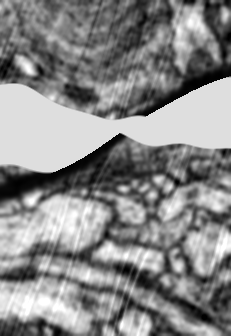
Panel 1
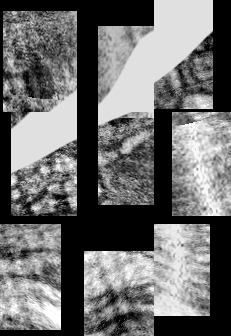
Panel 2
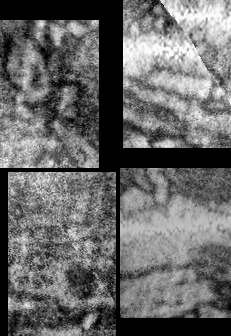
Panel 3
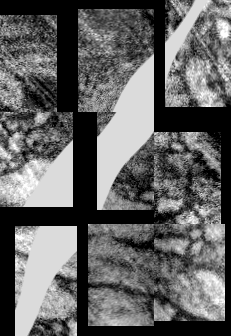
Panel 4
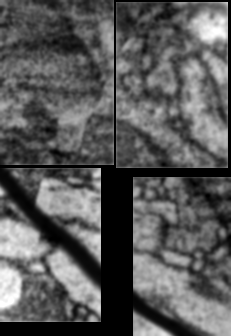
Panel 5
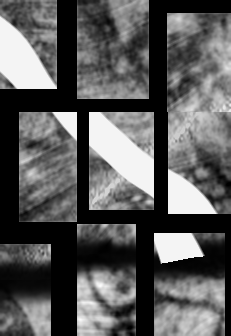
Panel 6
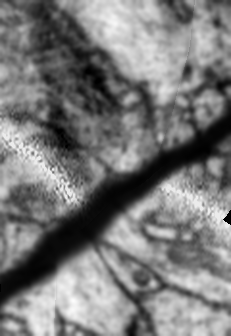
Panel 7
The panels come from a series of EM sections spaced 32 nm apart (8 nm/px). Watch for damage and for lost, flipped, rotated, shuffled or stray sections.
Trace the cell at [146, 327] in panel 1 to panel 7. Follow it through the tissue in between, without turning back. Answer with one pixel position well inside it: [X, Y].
[134, 277]

